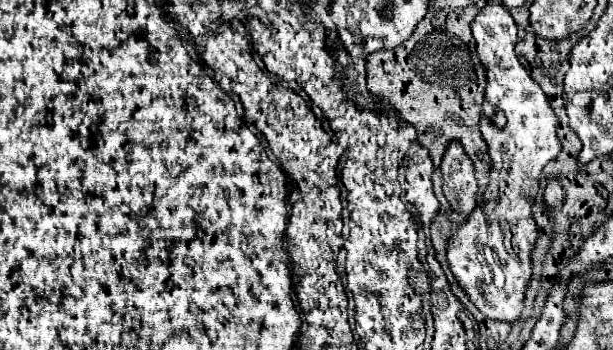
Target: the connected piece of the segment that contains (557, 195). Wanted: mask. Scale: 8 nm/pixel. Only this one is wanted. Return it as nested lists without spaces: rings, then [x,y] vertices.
[[[548,178],[548,186],[546,186],[546,192],[544,192],[544,200],[548,204],[548,208],[556,208],[562,204],[564,200],[564,190],[560,186],[560,182],[556,178]]]

